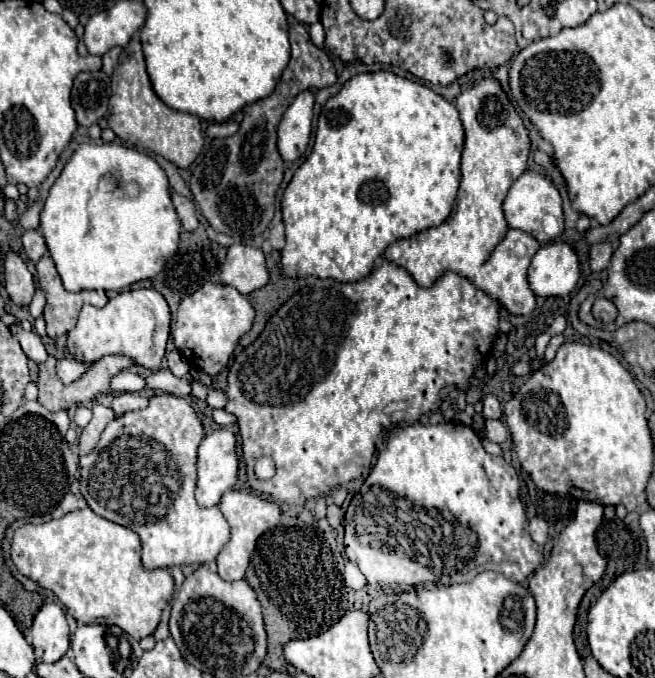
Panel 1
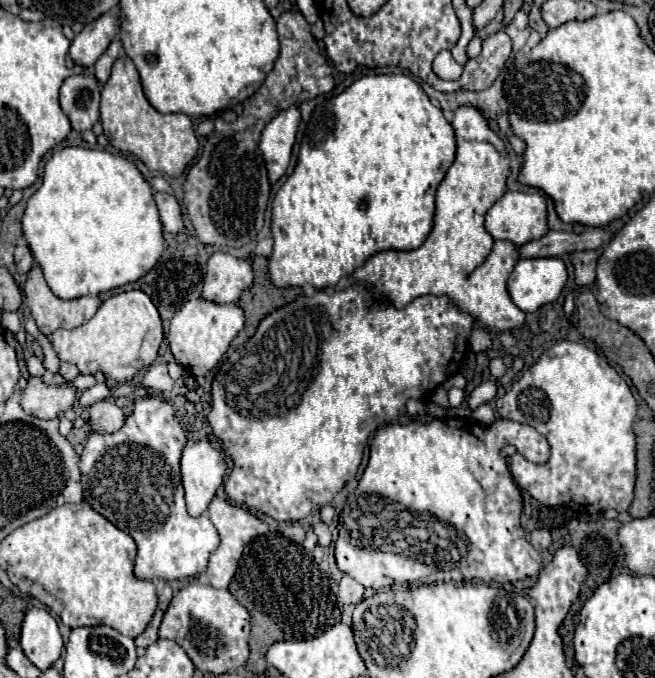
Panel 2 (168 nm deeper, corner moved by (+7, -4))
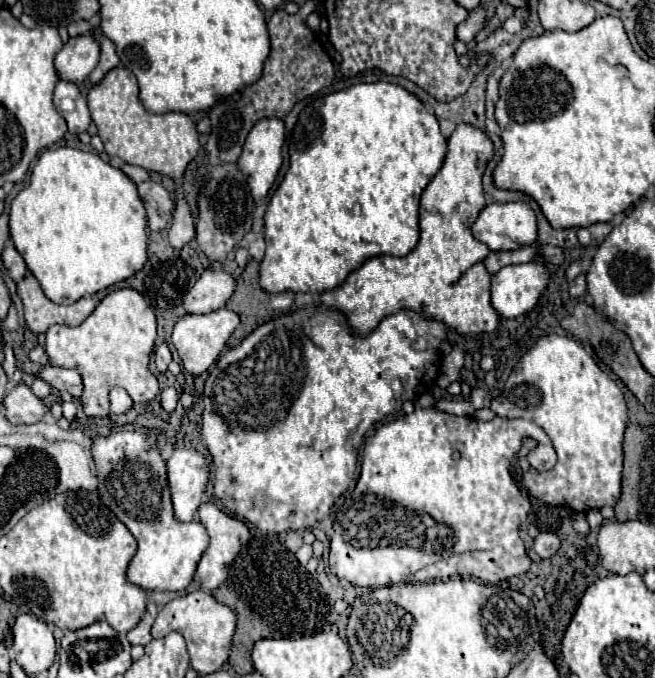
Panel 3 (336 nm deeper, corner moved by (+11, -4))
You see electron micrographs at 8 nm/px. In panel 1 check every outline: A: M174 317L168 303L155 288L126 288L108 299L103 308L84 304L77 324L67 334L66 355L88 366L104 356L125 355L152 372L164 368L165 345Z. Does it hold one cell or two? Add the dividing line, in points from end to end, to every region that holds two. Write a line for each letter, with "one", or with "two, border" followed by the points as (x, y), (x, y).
A: one

